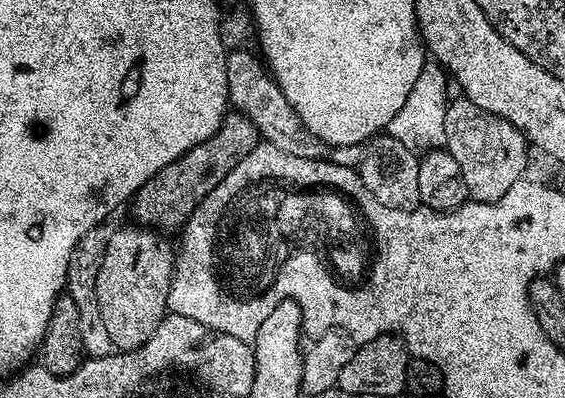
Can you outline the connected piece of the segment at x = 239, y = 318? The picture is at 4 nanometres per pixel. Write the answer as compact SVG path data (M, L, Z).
M221 265L175 266L175 276L171 279L169 288L168 311L172 314L189 316L189 320L197 320L210 331L237 336L237 340L250 343L261 328L261 324L265 324L269 312L273 312L273 308L277 308L277 304L281 304L281 300L286 299L285 292L281 290L287 290L287 286L277 286L275 290L267 292L263 298L245 302L237 296L231 296L229 290L235 290L237 294L235 286L227 286L227 298L225 298L223 288L219 288L217 284L221 284Z

